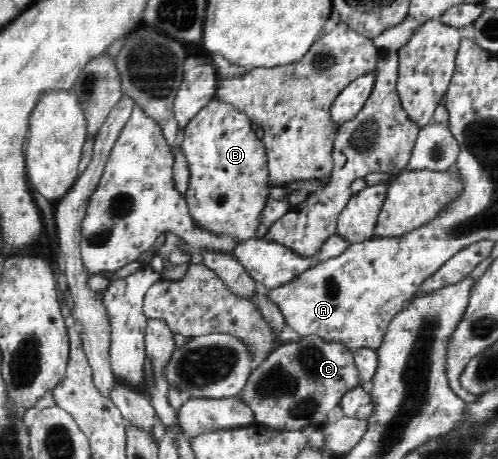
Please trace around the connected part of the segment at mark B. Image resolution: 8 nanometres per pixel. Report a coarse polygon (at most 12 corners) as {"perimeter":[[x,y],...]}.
{"perimeter":[[215,98],[185,125],[194,224],[260,237],[268,157]]}

